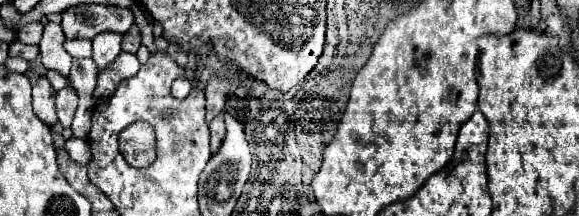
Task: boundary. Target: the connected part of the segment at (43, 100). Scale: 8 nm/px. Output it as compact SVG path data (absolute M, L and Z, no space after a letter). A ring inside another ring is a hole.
M41 76L33 84L33 112L49 126L57 124L57 112L55 112L55 90L47 82L45 76Z

